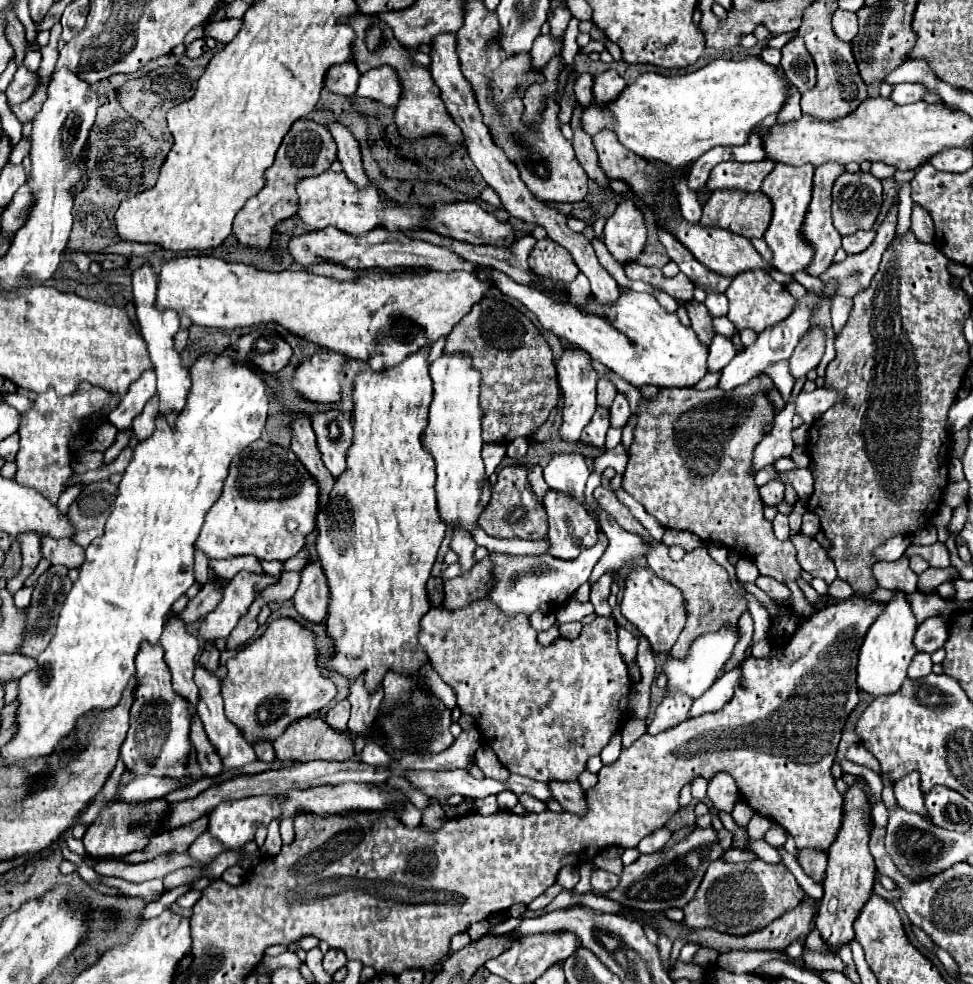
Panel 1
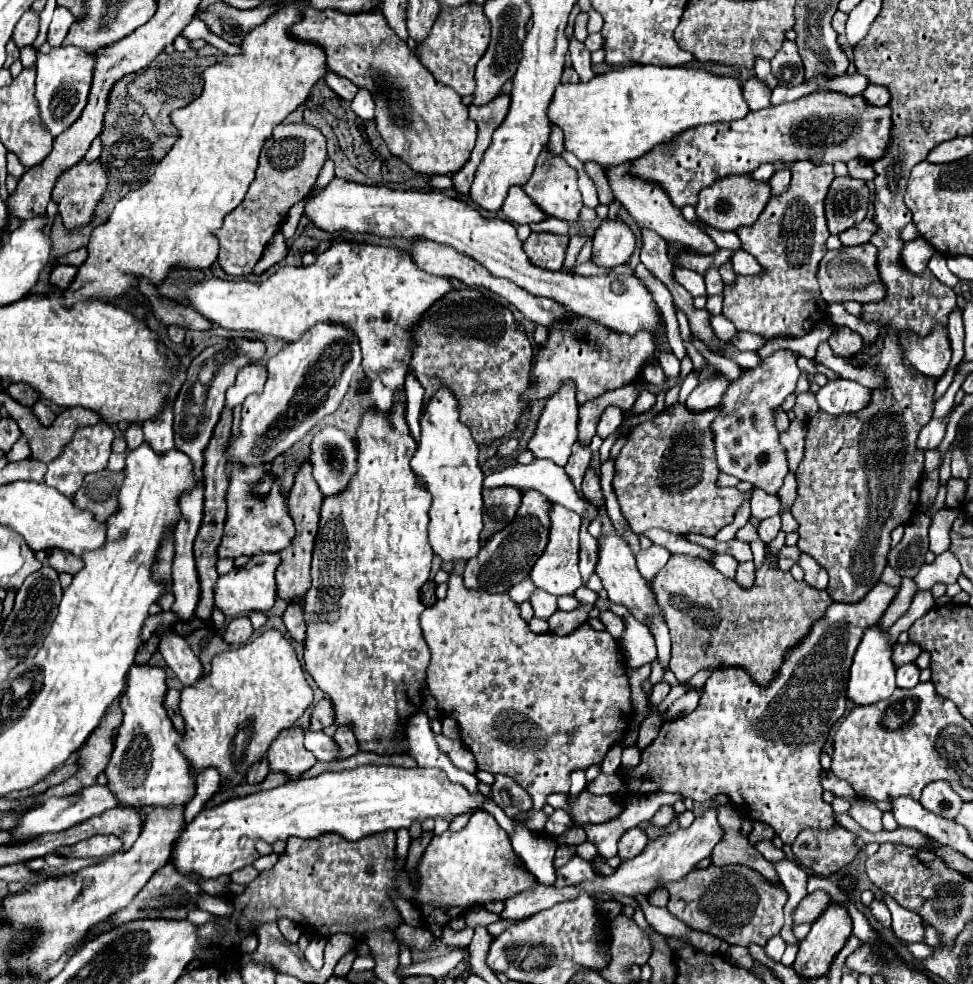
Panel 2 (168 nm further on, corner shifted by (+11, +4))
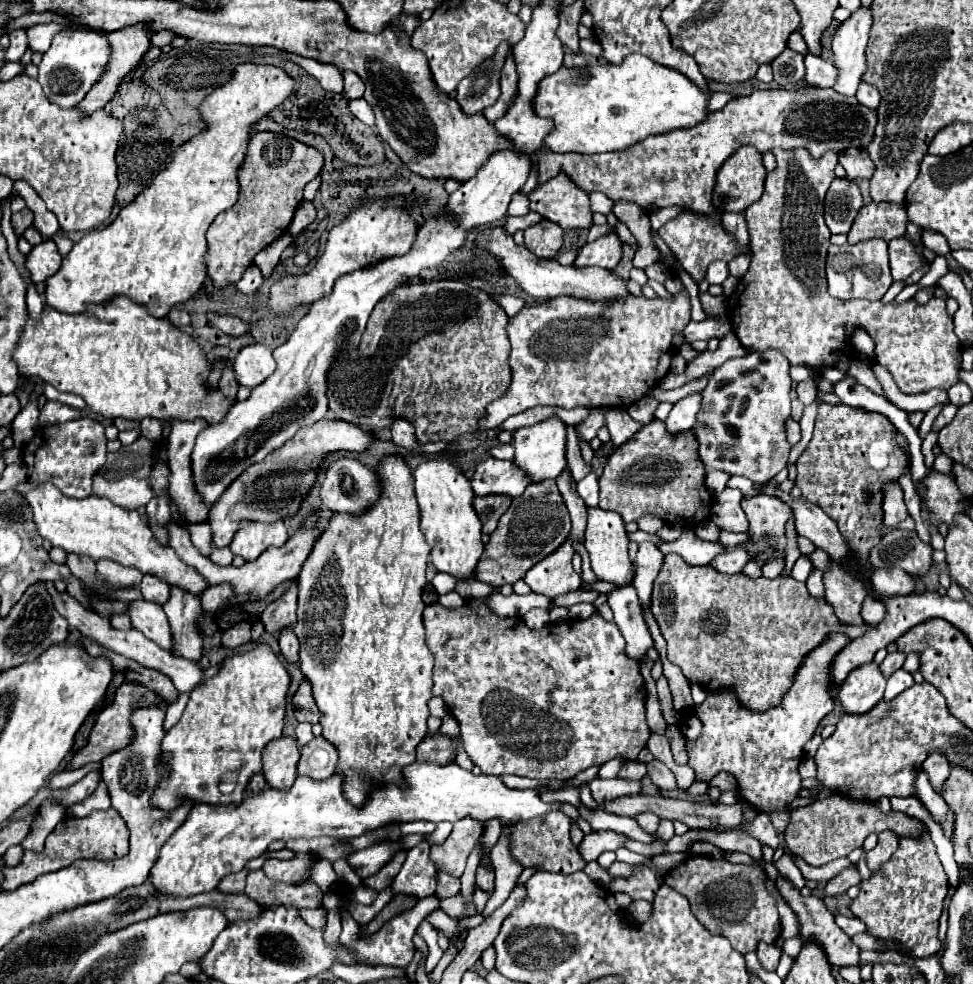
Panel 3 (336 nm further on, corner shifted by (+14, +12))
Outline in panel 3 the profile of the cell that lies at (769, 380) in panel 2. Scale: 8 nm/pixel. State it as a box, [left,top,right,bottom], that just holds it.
[694,352,792,482]

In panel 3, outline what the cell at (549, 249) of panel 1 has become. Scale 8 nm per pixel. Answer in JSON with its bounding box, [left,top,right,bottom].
[524,220,562,258]

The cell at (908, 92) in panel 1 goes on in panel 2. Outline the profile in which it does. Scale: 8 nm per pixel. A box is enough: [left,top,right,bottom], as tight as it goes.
[863,84,891,106]

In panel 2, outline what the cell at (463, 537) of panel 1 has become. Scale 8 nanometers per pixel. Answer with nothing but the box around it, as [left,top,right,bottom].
[421,560,631,810]

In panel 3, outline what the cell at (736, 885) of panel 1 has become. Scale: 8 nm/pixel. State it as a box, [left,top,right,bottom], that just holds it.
[664,856,782,954]

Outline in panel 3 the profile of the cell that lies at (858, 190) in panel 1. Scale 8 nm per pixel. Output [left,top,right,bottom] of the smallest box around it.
[824,178,864,234]

